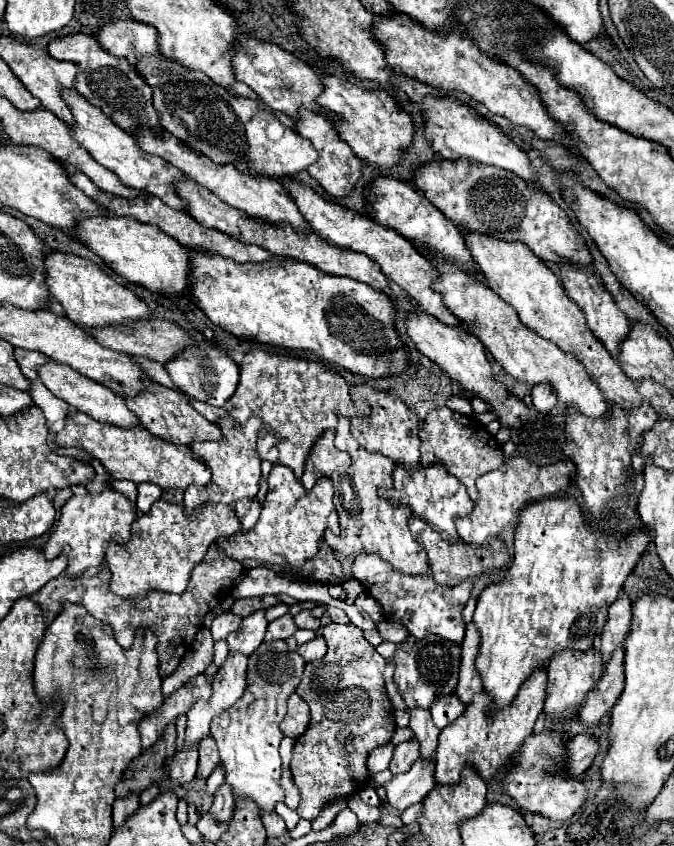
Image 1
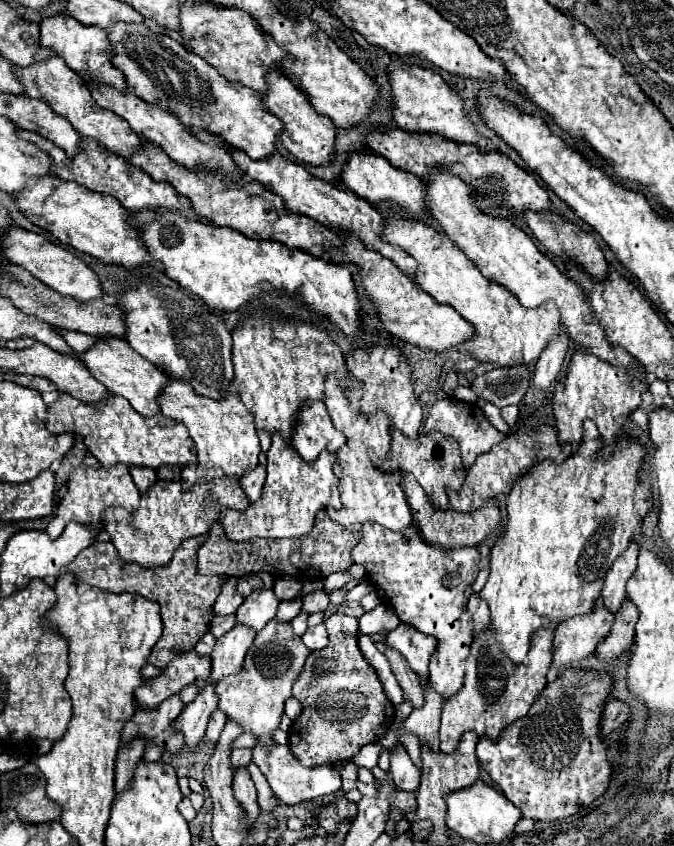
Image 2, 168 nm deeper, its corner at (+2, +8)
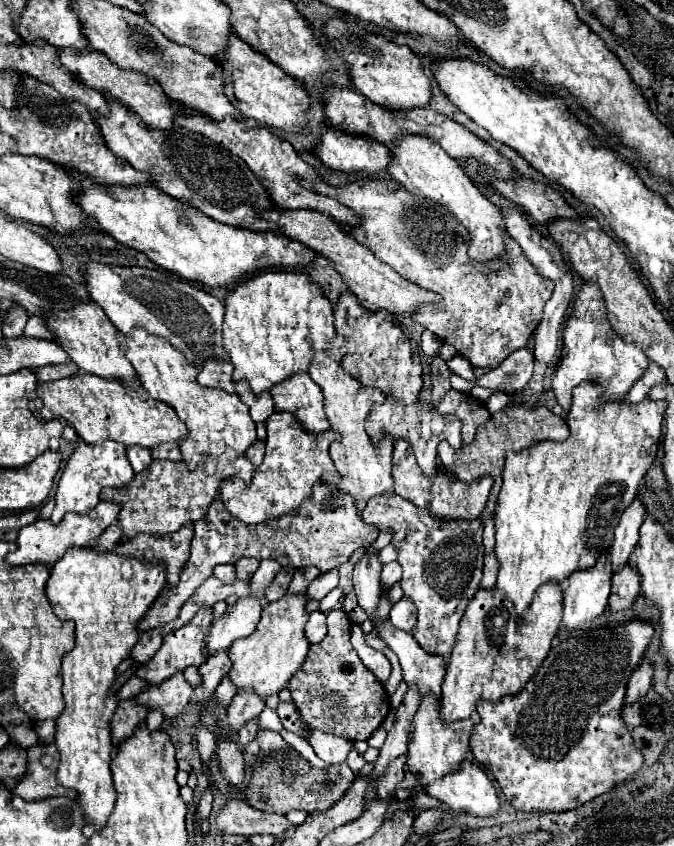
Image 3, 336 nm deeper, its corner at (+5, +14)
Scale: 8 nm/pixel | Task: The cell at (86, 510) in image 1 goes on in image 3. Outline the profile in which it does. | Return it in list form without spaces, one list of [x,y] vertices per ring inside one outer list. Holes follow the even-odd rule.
[[[80,442],[78,448],[74,450],[74,454],[70,456],[70,460],[62,472],[62,478],[58,482],[56,506],[54,506],[50,520],[54,524],[58,524],[66,512],[76,512],[76,514],[90,512],[92,508],[96,508],[102,488],[106,488],[106,486],[122,488],[122,486],[130,484],[132,478],[134,478],[134,472],[126,458],[126,446],[120,446],[116,442],[104,442],[102,446],[90,446],[86,442]]]

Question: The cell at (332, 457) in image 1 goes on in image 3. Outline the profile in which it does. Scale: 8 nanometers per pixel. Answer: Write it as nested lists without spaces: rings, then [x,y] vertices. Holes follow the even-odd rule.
[[[294,374],[292,378],[272,386],[274,408],[296,416],[298,424],[310,434],[324,434],[330,422],[324,412],[324,398],[320,386],[308,374]]]

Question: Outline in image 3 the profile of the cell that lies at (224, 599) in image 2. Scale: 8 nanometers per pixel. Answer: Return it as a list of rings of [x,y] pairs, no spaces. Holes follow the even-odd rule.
[[[222,564],[222,566],[216,566],[214,576],[216,576],[216,578],[220,578],[222,582],[232,582],[232,580],[236,578],[236,574],[234,574],[234,566],[232,566],[232,564]]]

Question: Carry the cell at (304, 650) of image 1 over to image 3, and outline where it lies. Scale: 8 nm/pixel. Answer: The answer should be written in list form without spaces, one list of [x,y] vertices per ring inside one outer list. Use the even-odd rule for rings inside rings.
[[[312,612],[306,622],[306,638],[316,644],[322,642],[326,636],[326,614],[324,612]]]

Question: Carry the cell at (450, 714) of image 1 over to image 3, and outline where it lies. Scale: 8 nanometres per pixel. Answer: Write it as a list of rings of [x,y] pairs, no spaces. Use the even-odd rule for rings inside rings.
[[[394,492],[382,494],[372,498],[366,508],[362,510],[362,520],[380,528],[380,530],[392,530],[392,546],[398,552],[398,564],[402,566],[402,592],[406,598],[412,598],[414,606],[418,608],[418,624],[414,638],[428,654],[448,656],[452,652],[452,646],[456,644],[458,624],[464,616],[464,610],[468,602],[474,598],[480,578],[482,578],[482,566],[484,566],[484,548],[482,548],[482,522],[442,522],[434,518],[428,510],[414,506],[412,502],[400,498]]]

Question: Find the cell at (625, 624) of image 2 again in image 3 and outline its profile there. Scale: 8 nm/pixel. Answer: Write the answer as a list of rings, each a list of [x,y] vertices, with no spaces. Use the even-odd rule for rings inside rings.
[[[624,566],[618,574],[612,576],[612,594],[610,594],[610,612],[626,612],[632,608],[640,594],[638,572],[630,566]]]

